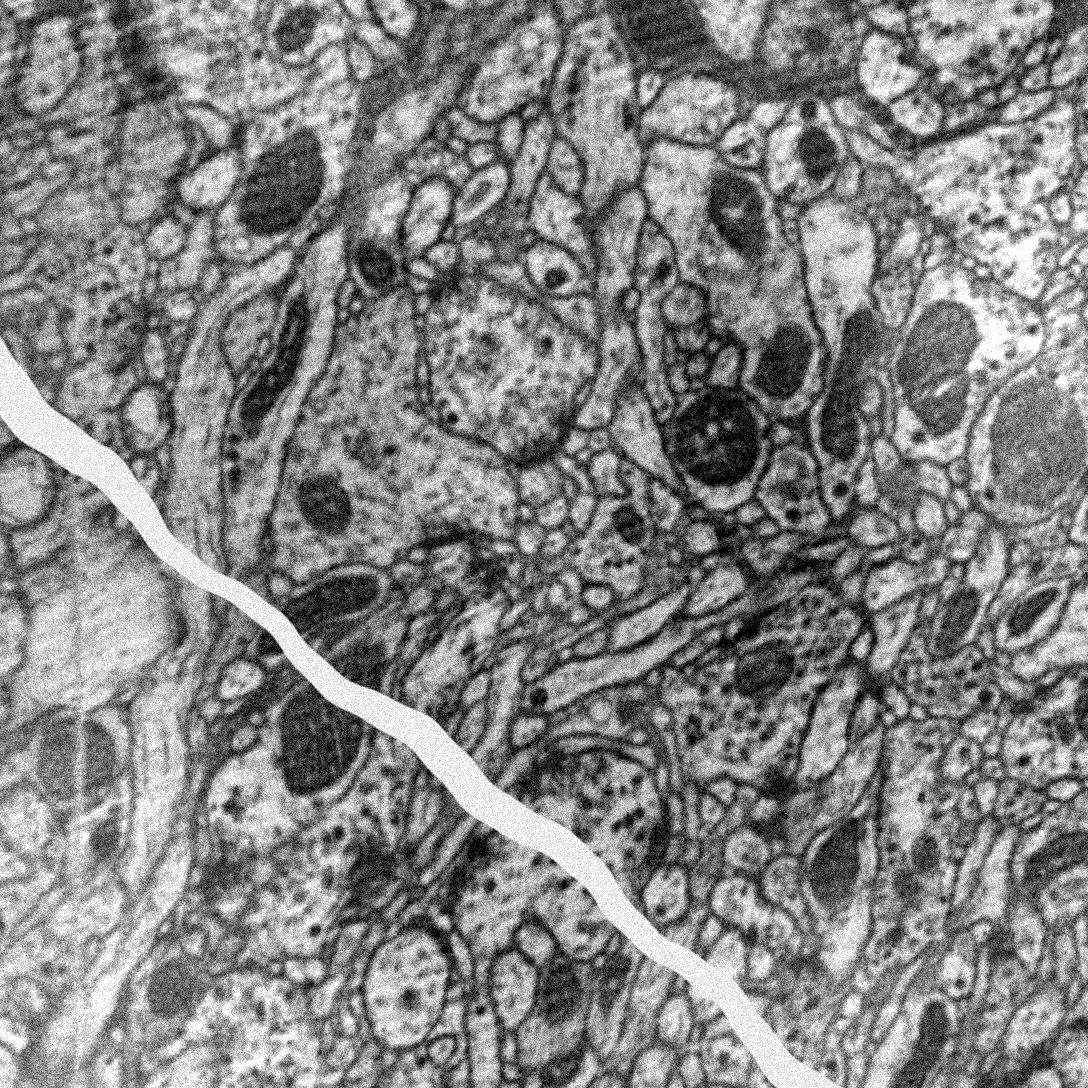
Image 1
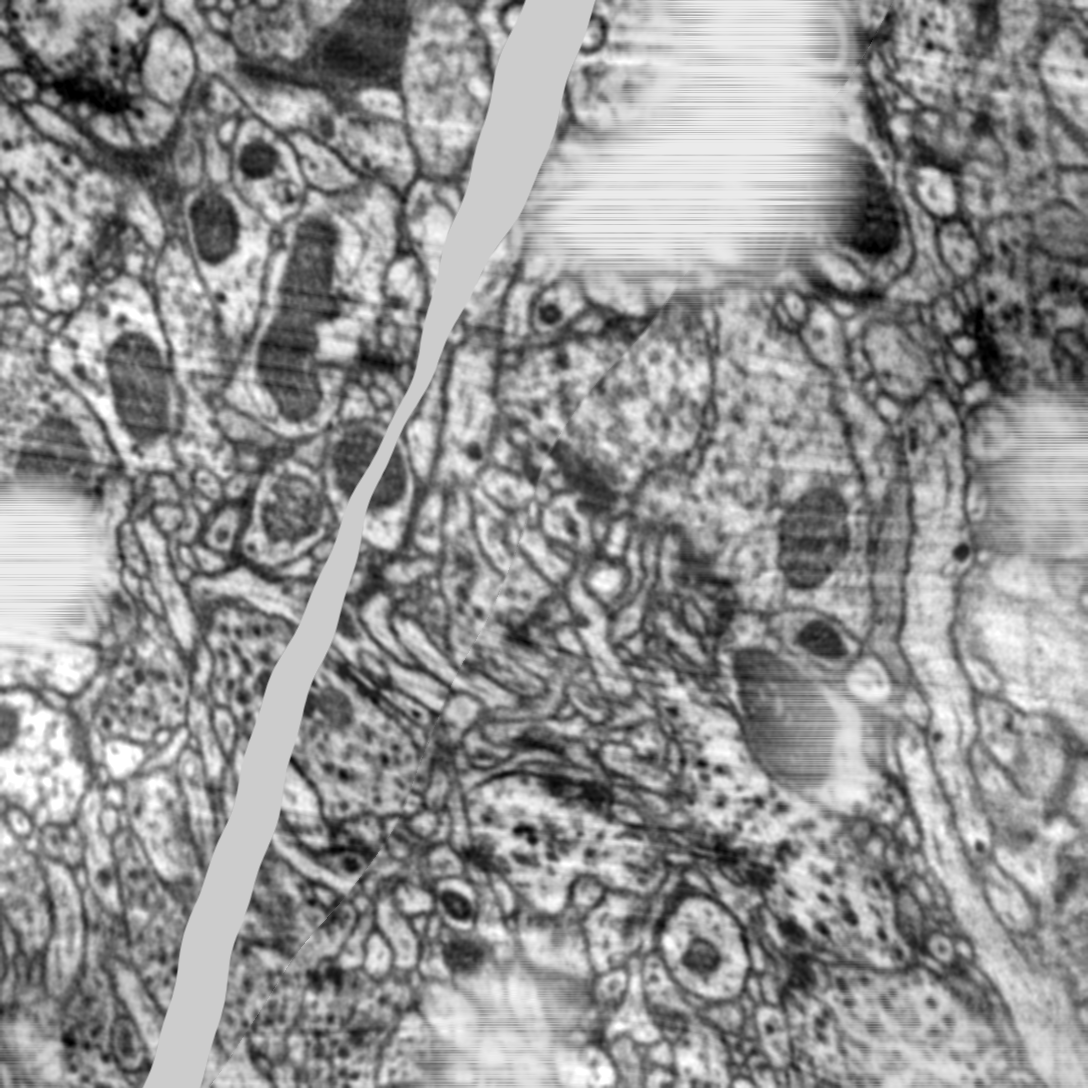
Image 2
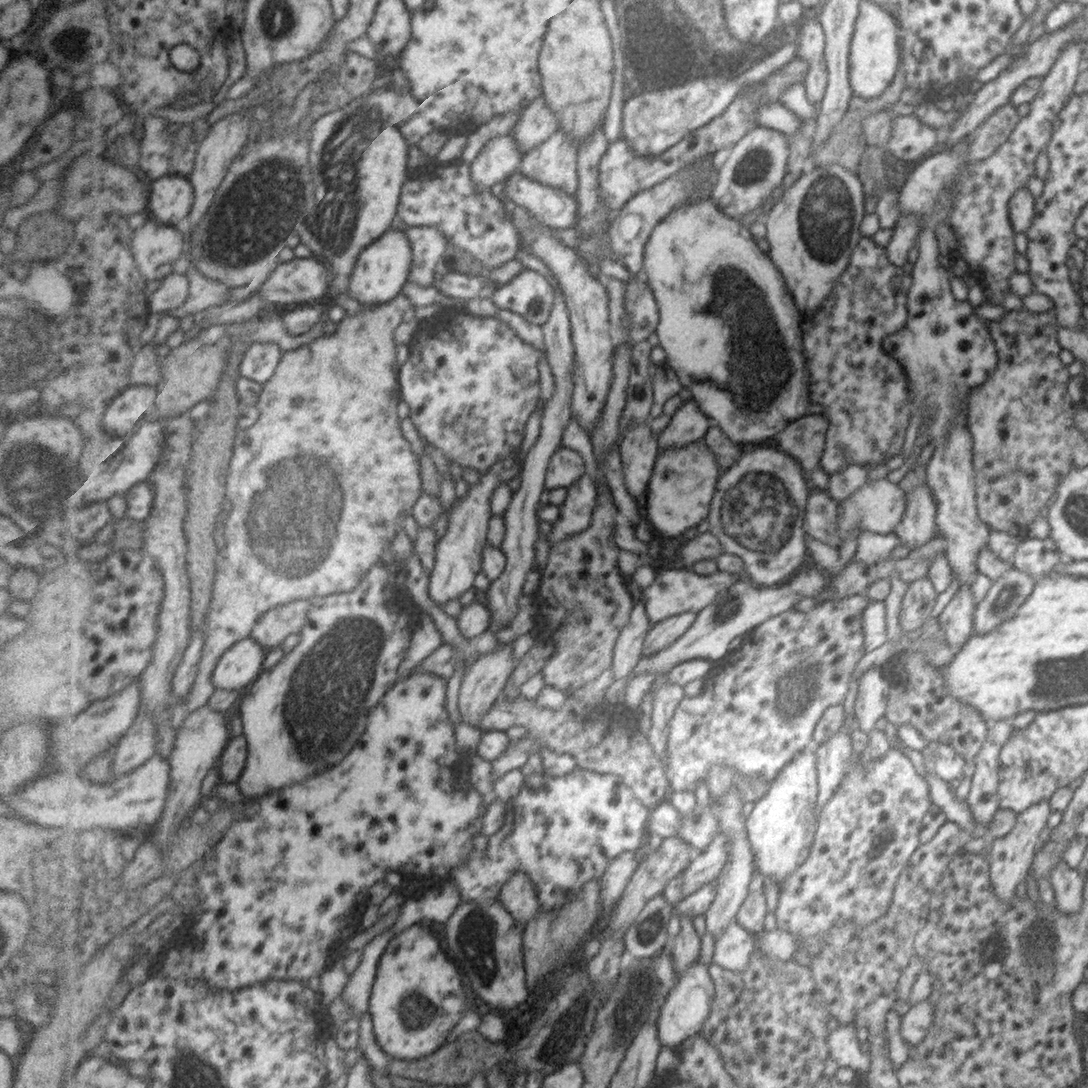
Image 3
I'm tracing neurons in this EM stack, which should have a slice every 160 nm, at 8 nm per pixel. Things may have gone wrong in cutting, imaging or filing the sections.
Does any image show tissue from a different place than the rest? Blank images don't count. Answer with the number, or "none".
none

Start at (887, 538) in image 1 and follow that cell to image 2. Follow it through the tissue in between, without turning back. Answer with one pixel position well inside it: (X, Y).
(220, 533)

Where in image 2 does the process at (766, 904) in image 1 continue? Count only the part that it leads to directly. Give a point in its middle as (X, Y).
(413, 901)

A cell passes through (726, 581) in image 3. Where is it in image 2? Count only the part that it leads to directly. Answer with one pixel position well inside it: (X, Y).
(407, 630)

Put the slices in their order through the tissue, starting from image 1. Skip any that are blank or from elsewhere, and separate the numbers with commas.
1, 2, 3

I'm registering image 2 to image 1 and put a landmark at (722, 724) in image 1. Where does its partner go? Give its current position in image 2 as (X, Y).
(385, 771)

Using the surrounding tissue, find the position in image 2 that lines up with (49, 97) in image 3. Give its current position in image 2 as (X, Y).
(1054, 88)

